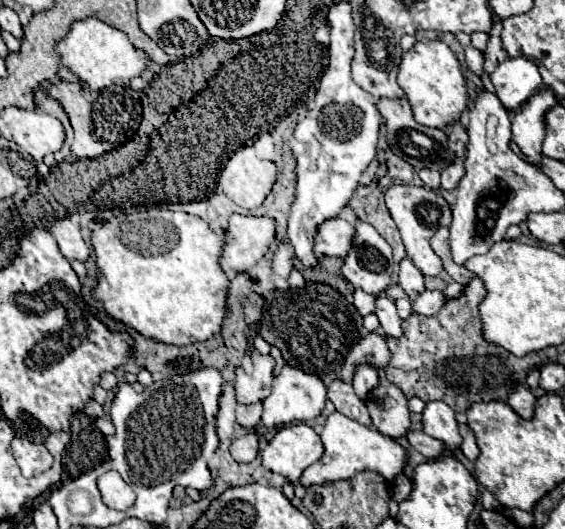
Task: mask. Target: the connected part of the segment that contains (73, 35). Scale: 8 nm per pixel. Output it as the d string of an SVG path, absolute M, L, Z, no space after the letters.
M95 17L73 23L71 31L67 33L65 39L61 39L57 43L55 51L61 57L63 67L77 73L79 79L91 91L99 91L109 85L127 87L133 77L141 77L145 73L145 69L151 65L149 55L145 51L133 47L133 43L129 43L129 37L123 31L119 31Z

